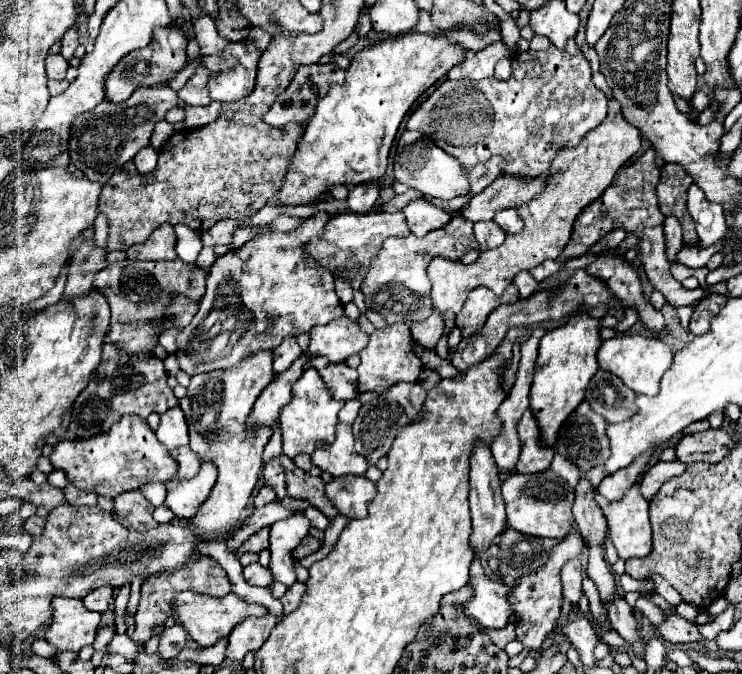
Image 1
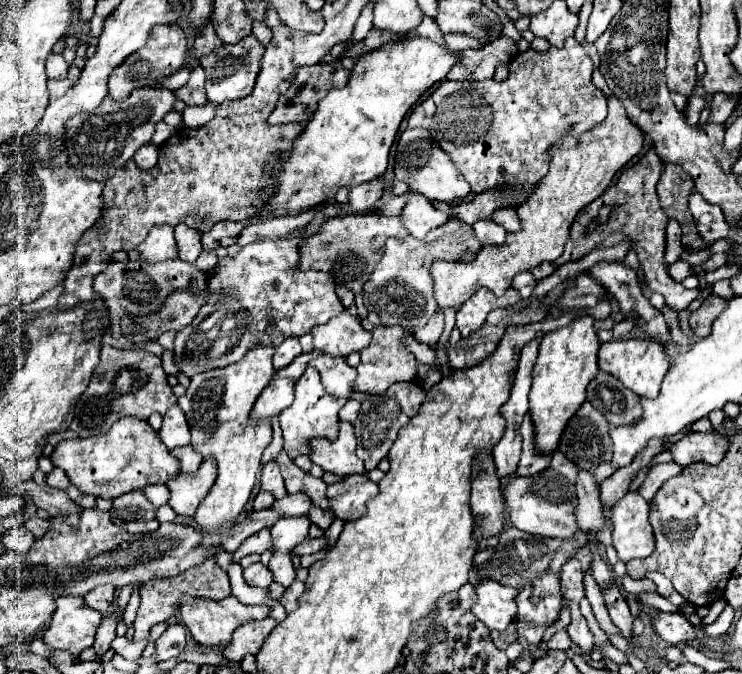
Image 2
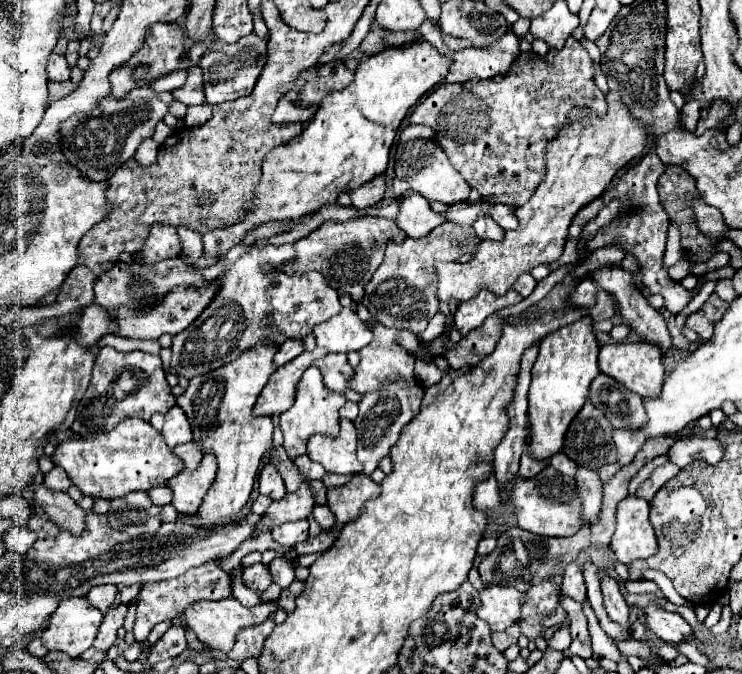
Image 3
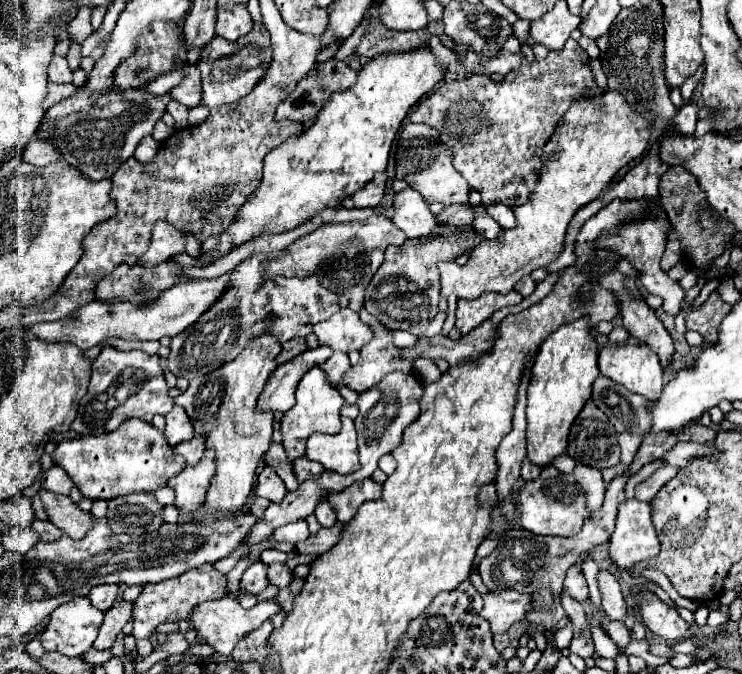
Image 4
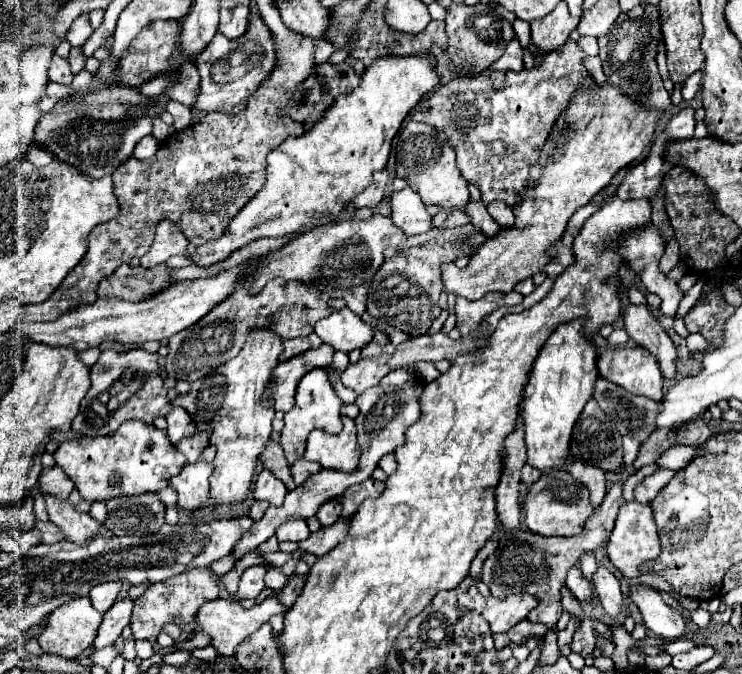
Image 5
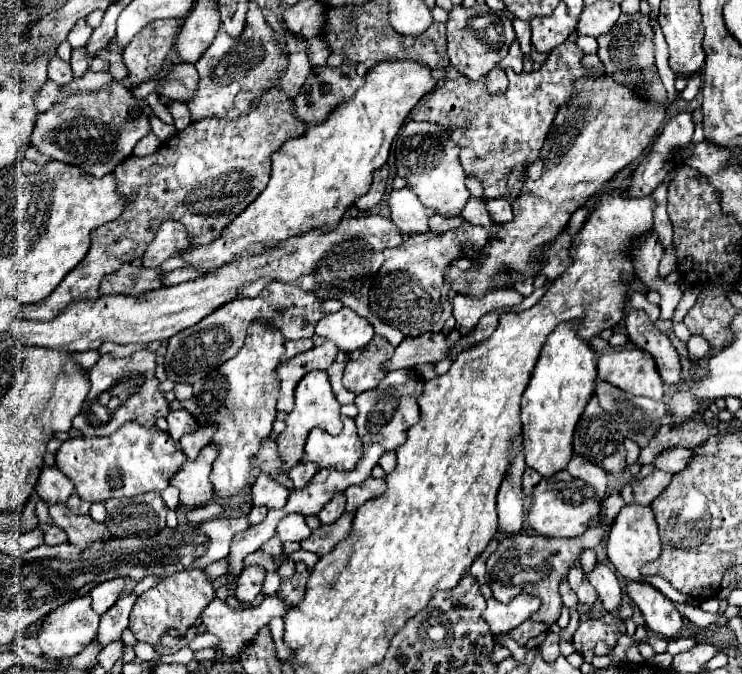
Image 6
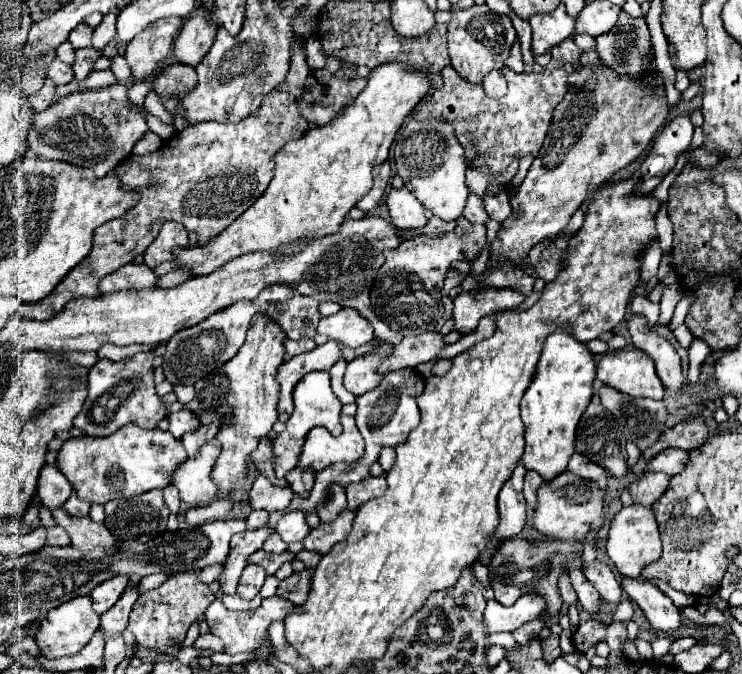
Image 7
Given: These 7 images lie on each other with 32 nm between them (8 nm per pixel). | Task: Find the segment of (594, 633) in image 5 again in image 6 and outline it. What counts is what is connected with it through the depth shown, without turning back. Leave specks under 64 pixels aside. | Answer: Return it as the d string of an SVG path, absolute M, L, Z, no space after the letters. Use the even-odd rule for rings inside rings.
M588 619L580 623L573 635L572 645L575 652L582 655L593 649L599 641L606 642L611 649L614 649L620 634L626 634L623 621L617 620L608 625L601 620Z

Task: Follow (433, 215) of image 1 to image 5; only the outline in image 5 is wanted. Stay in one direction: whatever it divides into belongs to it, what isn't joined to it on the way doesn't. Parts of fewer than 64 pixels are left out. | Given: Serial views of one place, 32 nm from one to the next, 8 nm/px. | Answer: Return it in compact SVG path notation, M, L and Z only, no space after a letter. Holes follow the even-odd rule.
M404 188L400 192L392 192L390 206L392 206L394 224L406 236L426 234L432 228L430 214L426 212L426 206L422 204L420 196L416 196L416 192L412 192L412 188Z

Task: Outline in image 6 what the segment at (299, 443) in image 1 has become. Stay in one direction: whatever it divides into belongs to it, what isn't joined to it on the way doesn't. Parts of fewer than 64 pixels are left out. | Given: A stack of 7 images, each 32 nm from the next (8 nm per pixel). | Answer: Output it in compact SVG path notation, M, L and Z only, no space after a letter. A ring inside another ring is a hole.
M314 370L308 372L296 386L296 406L294 410L286 416L286 428L284 432L278 436L276 444L278 444L278 454L282 460L282 472L290 470L292 466L296 466L300 462L300 456L304 452L304 442L310 434L312 428L322 428L326 432L330 432L332 436L342 432L342 422L340 422L340 402L336 400L332 388L330 388L330 380L328 374L324 370Z

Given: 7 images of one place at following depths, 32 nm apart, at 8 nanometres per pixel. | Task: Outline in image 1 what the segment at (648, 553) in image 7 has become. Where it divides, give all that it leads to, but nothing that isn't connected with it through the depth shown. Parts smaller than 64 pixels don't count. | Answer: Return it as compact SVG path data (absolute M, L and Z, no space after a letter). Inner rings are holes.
M632 486L622 500L618 502L606 502L604 497L596 490L594 499L600 508L604 510L604 516L608 520L608 530L610 530L610 538L612 538L612 544L618 552L618 556L622 560L628 560L628 558L644 558L652 552L652 528L650 528L650 520L648 520L648 502L642 498L638 486Z

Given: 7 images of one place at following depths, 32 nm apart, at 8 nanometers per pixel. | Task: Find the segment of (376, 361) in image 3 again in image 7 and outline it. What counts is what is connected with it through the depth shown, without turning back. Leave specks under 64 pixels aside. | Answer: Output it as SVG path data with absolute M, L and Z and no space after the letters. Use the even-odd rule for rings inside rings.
M384 344L380 350L372 352L372 354L366 354L366 356L358 356L354 358L348 368L346 368L346 374L344 374L344 388L348 392L352 392L354 396L362 396L370 390L374 390L382 376L376 372L376 366L386 358L390 356L392 348L388 344Z

